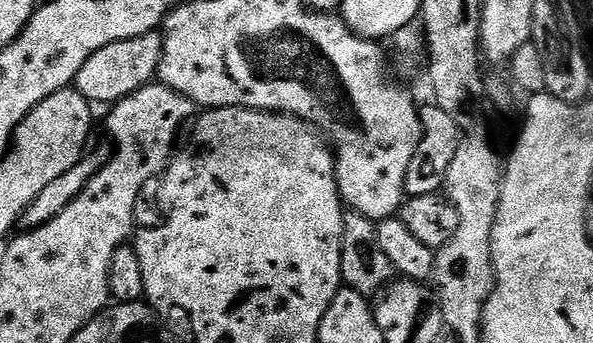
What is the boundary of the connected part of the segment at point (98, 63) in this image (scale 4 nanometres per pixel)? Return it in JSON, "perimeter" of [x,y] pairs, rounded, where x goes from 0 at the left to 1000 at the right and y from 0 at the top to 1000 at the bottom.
{"perimeter":[[[265,93],[228,105],[228,117],[201,117],[201,128],[180,128],[180,140],[167,140],[167,152],[160,152],[160,163],[153,163],[153,175],[133,198],[126,259],[153,303],[196,303],[265,227],[273,163],[275,108]]]}

